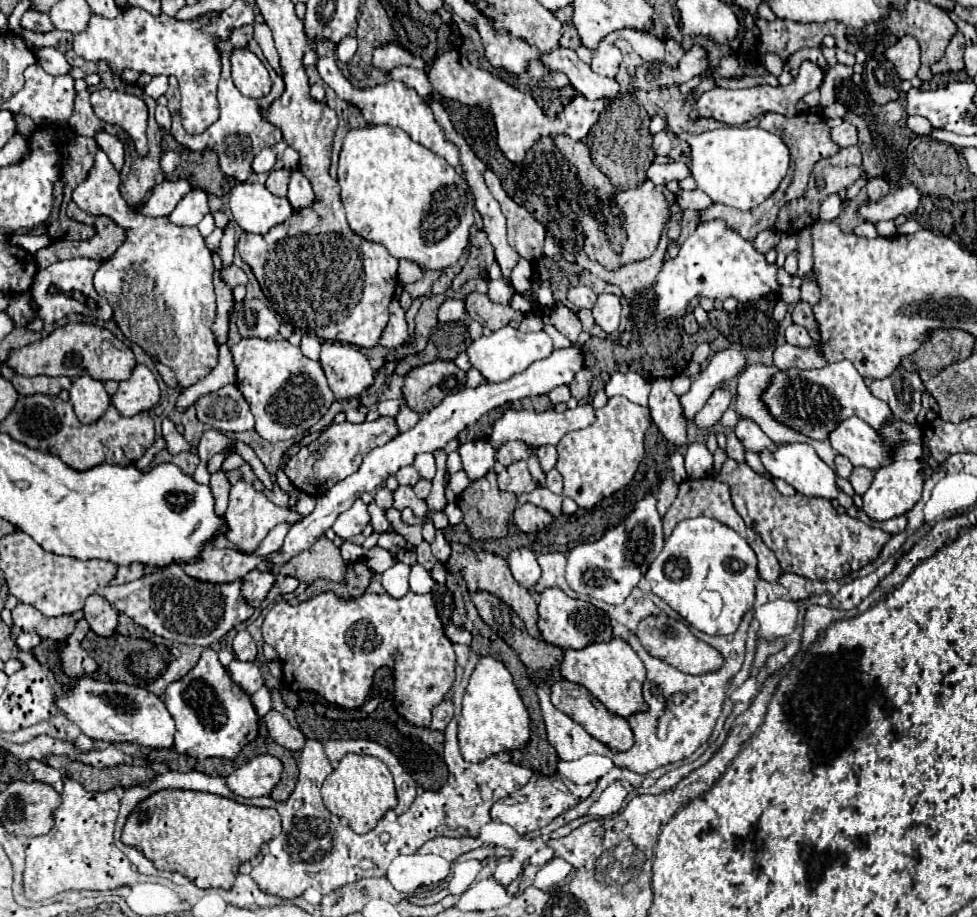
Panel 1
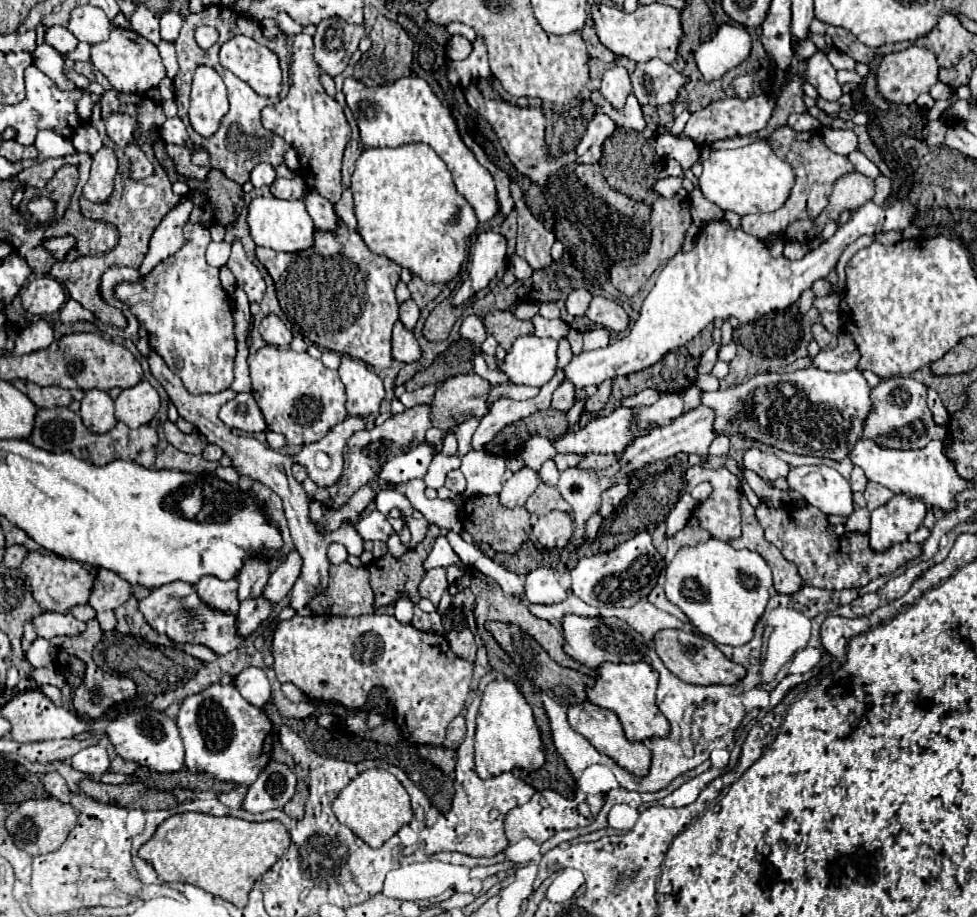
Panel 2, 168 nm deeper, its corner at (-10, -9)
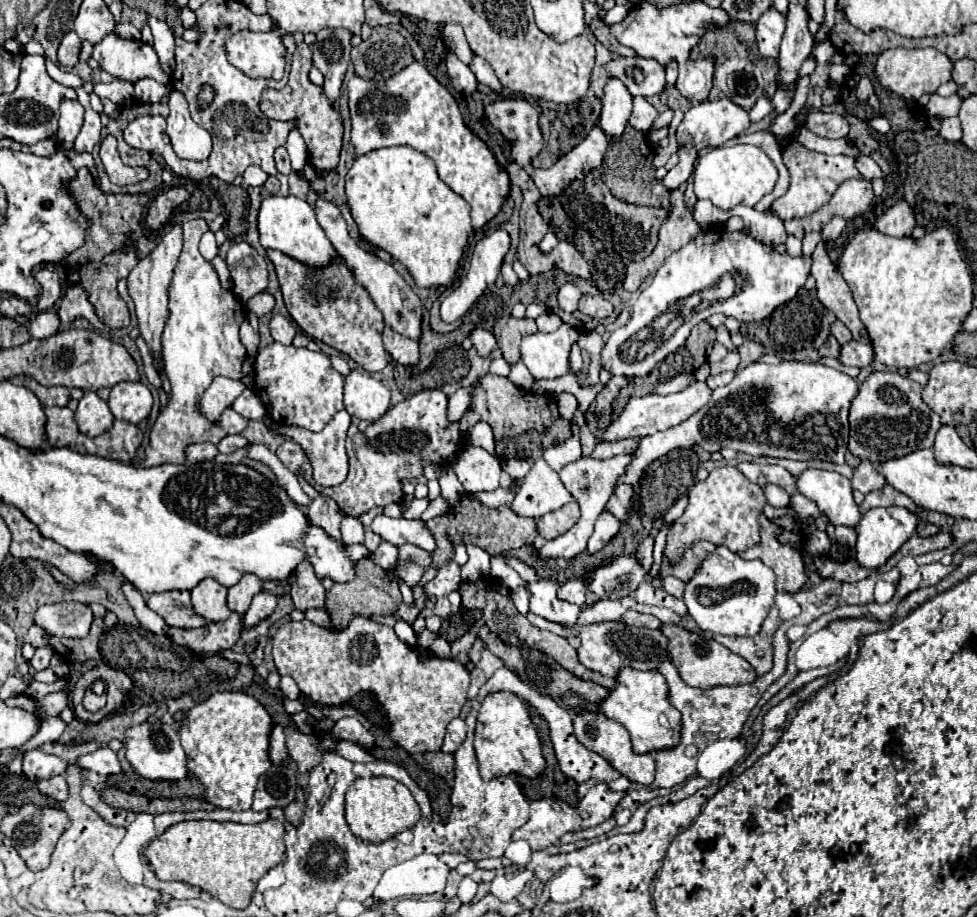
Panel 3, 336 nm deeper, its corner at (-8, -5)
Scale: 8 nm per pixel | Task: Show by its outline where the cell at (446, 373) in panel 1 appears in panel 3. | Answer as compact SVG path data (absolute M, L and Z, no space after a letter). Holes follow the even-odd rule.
M488 373L476 383L472 403L460 419L460 427L462 431L467 432L476 422L486 421L494 429L496 439L500 441L504 437L518 437L522 433L528 433L530 429L548 431L548 427L558 417L560 415L558 415L556 399L552 395L538 395L538 393L532 393L526 389L518 389L508 377ZM538 403L540 403L540 407L538 407Z

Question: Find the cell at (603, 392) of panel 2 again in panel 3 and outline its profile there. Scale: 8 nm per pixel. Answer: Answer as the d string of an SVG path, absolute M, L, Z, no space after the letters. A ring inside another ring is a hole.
M612 377L612 379L606 383L604 391L602 391L602 393L594 399L594 403L590 405L590 411L596 413L596 415L610 415L610 413L612 413L612 403L614 403L618 391L620 391L622 387L626 387L626 385L628 385L628 379L626 379L626 377Z

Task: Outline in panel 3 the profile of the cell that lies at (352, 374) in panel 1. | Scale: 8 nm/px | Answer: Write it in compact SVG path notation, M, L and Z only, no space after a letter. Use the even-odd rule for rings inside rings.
M352 371L344 383L344 405L352 417L372 423L390 409L390 391L370 373Z

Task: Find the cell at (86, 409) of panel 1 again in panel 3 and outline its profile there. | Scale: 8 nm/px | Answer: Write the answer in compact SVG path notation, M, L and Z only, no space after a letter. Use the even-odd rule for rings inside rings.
M88 391L88 393L84 393L84 397L78 403L76 423L84 435L96 437L112 427L114 417L112 417L106 401L102 401L94 391Z

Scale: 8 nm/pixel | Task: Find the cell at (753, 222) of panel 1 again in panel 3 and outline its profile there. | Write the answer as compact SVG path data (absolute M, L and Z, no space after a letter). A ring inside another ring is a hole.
M796 141L786 143L786 147L782 149L782 157L784 157L784 165L790 171L790 187L788 187L786 195L778 197L772 203L772 211L782 221L816 213L820 207L824 207L828 203L828 199L834 195L834 191L838 189L840 183L844 183L852 177L856 177L856 179L862 177L856 171L856 165L854 165L852 157L848 157L848 155L824 155L824 153L818 153L818 151L804 149Z

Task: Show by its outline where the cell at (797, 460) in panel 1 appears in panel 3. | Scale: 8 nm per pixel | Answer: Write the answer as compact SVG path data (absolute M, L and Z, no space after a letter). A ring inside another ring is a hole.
M808 469L798 477L798 491L812 499L818 509L834 525L856 527L862 519L858 505L852 499L852 487L846 477L836 471Z

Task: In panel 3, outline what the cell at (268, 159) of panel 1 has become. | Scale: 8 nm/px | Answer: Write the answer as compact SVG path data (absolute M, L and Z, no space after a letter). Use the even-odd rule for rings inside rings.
M252 165L252 167L248 167L246 171L244 171L244 185L248 185L248 187L256 187L256 185L264 185L266 183L266 179L268 179L268 175L260 169L260 167L256 167L256 165Z

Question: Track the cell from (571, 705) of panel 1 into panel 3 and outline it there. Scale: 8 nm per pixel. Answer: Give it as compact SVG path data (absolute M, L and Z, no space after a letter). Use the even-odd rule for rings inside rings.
M584 713L584 715L576 715L574 717L574 733L576 733L578 741L586 749L590 749L590 751L598 753L600 757L604 757L620 775L624 775L630 781L640 783L640 785L650 785L654 781L654 757L650 753L646 753L646 755L634 753L628 731L620 723L608 719L604 713Z

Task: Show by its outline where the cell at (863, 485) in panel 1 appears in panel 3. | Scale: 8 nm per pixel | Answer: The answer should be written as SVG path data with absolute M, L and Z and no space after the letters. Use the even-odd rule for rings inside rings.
M884 485L882 489L868 493L864 497L860 509L862 509L862 513L866 513L868 509L874 509L874 507L892 507L892 505L906 507L916 515L922 511L920 507L916 507L916 503L912 503L912 499L908 499L908 495L900 495L900 491L896 491L892 485Z

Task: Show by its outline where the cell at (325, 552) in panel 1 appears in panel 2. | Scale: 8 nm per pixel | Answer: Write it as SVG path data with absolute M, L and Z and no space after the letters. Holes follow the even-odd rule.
M348 561L340 565L330 565L328 587L310 601L310 607L318 615L332 613L332 615L358 617L372 613L374 593L368 585L368 577L370 573L366 567L356 569ZM328 605L332 607L330 611L326 611Z

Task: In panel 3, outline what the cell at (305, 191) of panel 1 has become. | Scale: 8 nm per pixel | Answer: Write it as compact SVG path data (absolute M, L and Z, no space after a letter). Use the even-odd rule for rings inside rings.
M320 199L314 209L316 209L318 223L320 223L322 229L326 231L326 235L328 235L328 239L332 241L334 249L338 251L338 255L344 259L346 267L354 273L356 283L358 283L360 287L364 287L364 289L370 293L372 301L374 301L376 307L382 311L384 323L386 323L392 331L396 331L396 333L400 333L400 335L404 335L404 337L408 337L408 339L416 339L416 341L418 341L418 339L420 339L420 325L422 325L422 303L420 303L418 295L412 291L412 287L404 281L404 277L402 277L390 263L378 259L374 253L362 249L362 247L348 235L346 221L344 221L344 217L342 217L342 213L340 213L340 209L338 209L336 205L332 205L332 203Z

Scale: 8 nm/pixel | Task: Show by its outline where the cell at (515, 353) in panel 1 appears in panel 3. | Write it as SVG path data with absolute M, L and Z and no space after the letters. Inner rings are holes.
M562 323L554 333L526 335L520 343L522 361L534 379L556 379L568 375L570 349L578 341L578 331Z

